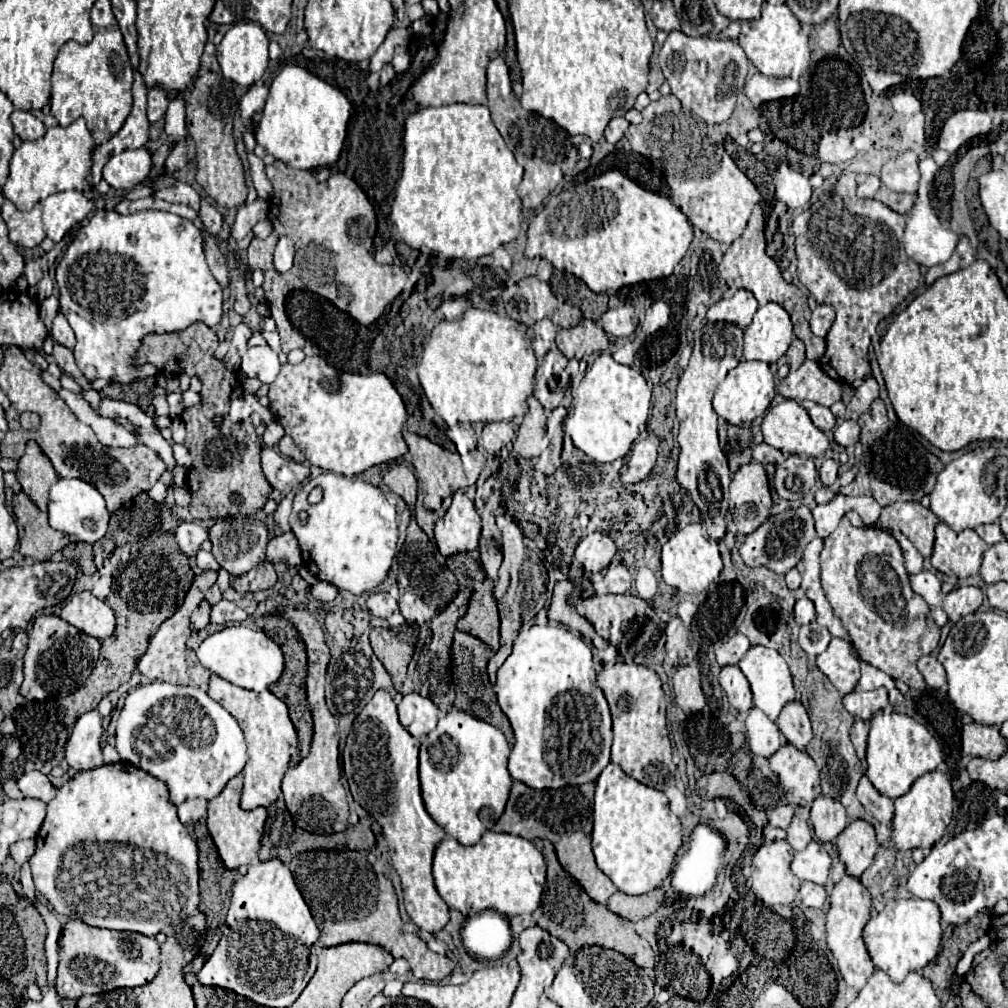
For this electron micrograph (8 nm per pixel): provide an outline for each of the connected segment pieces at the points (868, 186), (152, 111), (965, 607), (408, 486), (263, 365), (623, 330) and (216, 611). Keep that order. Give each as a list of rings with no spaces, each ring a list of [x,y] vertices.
[[[867,176],[867,178],[857,186],[857,196],[859,196],[859,198],[873,198],[873,196],[877,194],[879,186],[881,186],[881,182],[879,182],[877,176]]]
[[[151,88],[147,94],[147,118],[151,124],[165,114],[165,106],[169,106],[167,94],[161,88]]]
[[[957,586],[953,588],[945,600],[943,610],[947,612],[951,622],[959,622],[963,616],[975,612],[983,602],[983,592],[975,586]]]
[[[399,464],[395,468],[391,468],[385,476],[383,476],[383,482],[389,490],[393,490],[395,494],[399,494],[405,504],[415,504],[415,498],[417,498],[417,480],[415,480],[415,474],[409,466],[405,464]]]
[[[253,346],[243,356],[241,370],[249,378],[257,378],[263,384],[271,384],[281,370],[281,362],[279,362],[277,352],[271,350],[269,346]]]
[[[626,304],[623,308],[617,310],[607,310],[603,314],[603,330],[607,332],[607,336],[631,336],[637,328],[637,314],[635,308]]]
[[[221,600],[217,606],[211,610],[211,620],[209,624],[231,624],[231,622],[243,622],[247,618],[247,612],[239,608],[237,604],[229,600]]]

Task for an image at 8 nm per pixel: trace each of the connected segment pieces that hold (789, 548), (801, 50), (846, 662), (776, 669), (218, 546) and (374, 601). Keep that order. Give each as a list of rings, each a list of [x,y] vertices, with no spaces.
[[[799,506],[797,510],[787,510],[787,512],[771,516],[765,524],[761,524],[753,534],[749,534],[745,538],[745,542],[739,548],[739,554],[749,568],[765,566],[765,568],[769,568],[777,574],[787,574],[803,558],[805,546],[815,536],[817,536],[817,532],[815,532],[815,526],[813,526],[811,510],[805,508],[805,506]]]
[[[763,2],[761,18],[743,22],[741,34],[739,34],[739,44],[749,58],[749,66],[753,64],[761,74],[767,74],[767,76],[799,78],[809,66],[811,48],[809,48],[807,36],[803,34],[799,20],[791,14],[787,4],[773,6],[769,2]]]
[[[833,638],[823,654],[817,656],[817,668],[843,694],[855,690],[859,680],[859,660],[853,658],[847,642]]]
[[[751,646],[749,652],[745,654],[745,658],[739,662],[741,672],[745,674],[745,678],[751,684],[753,690],[753,704],[763,710],[771,720],[777,720],[779,712],[795,700],[795,688],[793,688],[793,680],[791,680],[791,672],[787,668],[787,662],[783,660],[783,656],[773,650],[773,648],[765,648],[765,646]]]
[[[219,520],[215,526],[211,526],[209,540],[213,542],[215,560],[233,576],[245,574],[263,562],[265,546],[269,542],[267,526],[249,520]]]
[[[373,592],[367,598],[367,608],[371,610],[373,616],[387,618],[389,614],[393,614],[397,610],[397,600],[391,598],[387,592]]]

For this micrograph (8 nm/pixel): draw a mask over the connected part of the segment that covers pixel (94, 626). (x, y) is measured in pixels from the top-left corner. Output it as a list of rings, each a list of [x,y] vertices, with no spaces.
[[[91,592],[73,594],[63,604],[59,618],[101,642],[109,638],[115,630],[113,610],[107,606],[107,602],[95,598]]]

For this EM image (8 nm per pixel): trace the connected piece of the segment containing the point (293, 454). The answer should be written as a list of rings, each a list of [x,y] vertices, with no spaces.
[[[283,436],[277,446],[279,446],[279,452],[285,454],[287,458],[291,458],[291,460],[295,460],[295,462],[301,462],[301,464],[305,462],[305,454],[295,446],[295,442],[293,442],[291,436]]]

